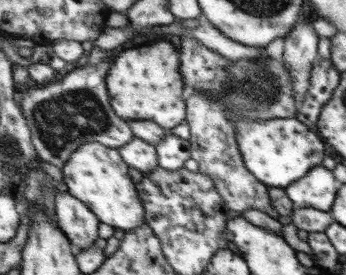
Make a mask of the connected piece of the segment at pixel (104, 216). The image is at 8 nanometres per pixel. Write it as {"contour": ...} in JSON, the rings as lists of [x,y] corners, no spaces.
{"contour":[[[91,142],[80,145],[61,171],[69,192],[88,204],[103,223],[110,225],[114,230],[121,229],[129,233],[147,219],[143,199],[140,198],[136,183],[133,183],[129,175],[129,167],[120,154],[120,148]]]}

